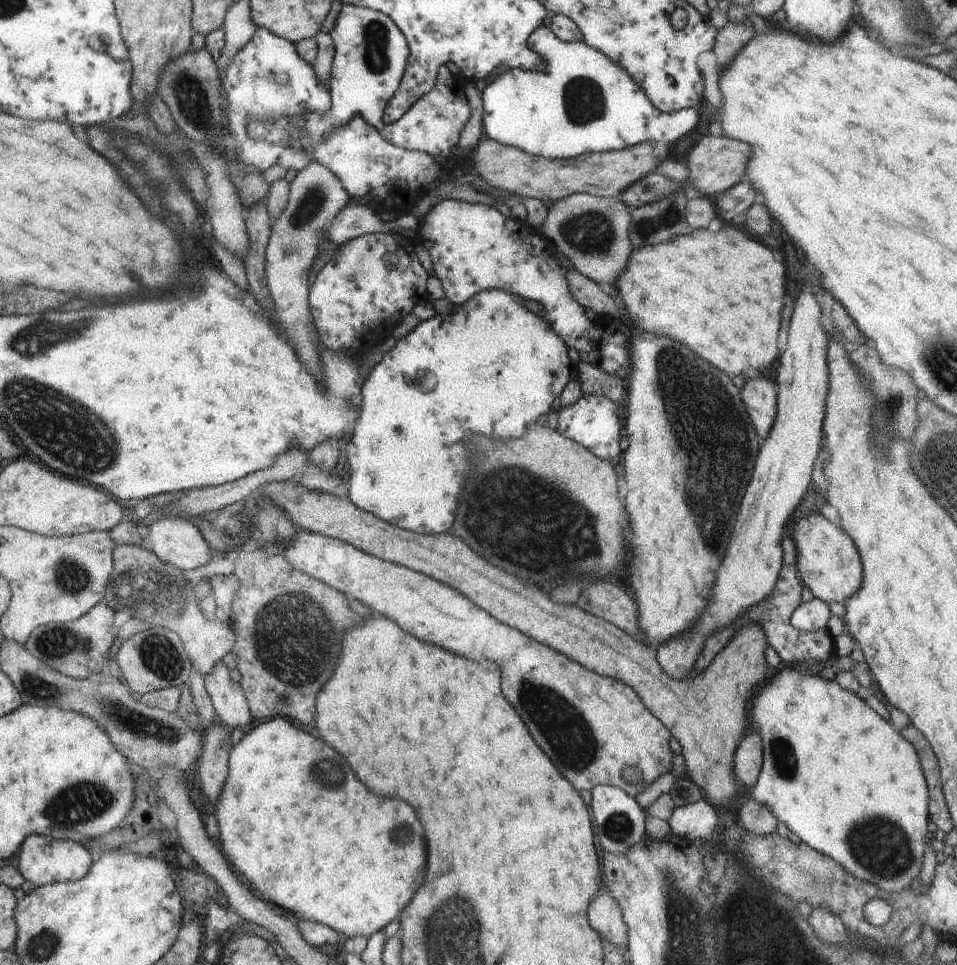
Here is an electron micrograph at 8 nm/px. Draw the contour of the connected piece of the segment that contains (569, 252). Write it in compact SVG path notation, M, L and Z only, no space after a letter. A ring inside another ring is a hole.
M574 193L552 203L540 234L569 258L572 268L597 282L621 306L615 282L634 250L629 235L631 222L629 207L620 199Z

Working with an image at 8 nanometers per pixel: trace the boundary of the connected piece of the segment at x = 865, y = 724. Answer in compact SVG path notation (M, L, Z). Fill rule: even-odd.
M791 667L781 670L778 674L770 672L768 680L758 688L752 699L752 728L760 737L763 761L756 784L751 787L748 796L763 804L782 824L786 824L802 843L833 858L856 878L877 884L882 890L888 892L898 892L915 884L913 881L919 876L924 847L930 841L931 835L928 831L928 787L918 755L912 744L900 736L899 731L890 721L882 719L856 693L840 687L836 681L810 674L810 670L798 671L795 667Z

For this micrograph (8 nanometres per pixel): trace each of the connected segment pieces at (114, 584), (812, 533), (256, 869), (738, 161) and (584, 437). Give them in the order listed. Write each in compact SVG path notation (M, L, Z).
M116 545L113 554L113 572L107 586L107 604L114 610L114 627L119 629L134 616L140 620L152 620L152 624L166 626L184 642L184 648L195 670L204 677L215 664L230 653L235 643L233 630L217 618L208 620L196 600L193 584L184 579L183 571L163 563L147 546Z
M822 513L808 514L806 518L803 517L799 521L797 520L792 528L791 537L796 545L796 564L803 584L812 591L815 598L819 598L826 604L845 604L847 598L852 596L852 593L855 593L857 588L860 588L863 577L862 561L853 540L842 528L838 528L834 523L828 522Z
M274 717L269 722L264 722L245 732L244 738L232 747L229 764L227 780L223 784L219 801L214 808L219 828L219 839L215 839L215 841L226 860L238 872L242 872L242 876L250 882L250 888L255 894L269 904L278 904L280 908L292 912L299 921L312 921L329 926L344 938L357 936L368 938L371 934L382 930L387 924L398 919L401 910L412 900L414 892L420 888L424 872L426 872L426 844L424 844L424 836L422 836L422 826L416 820L416 814L408 808L408 804L404 804L404 802L398 804L392 800L380 802L378 798L374 798L356 780L352 768L336 750L332 750L326 742L314 738L312 734L284 717Z
M703 137L689 152L685 166L690 170L688 186L691 191L698 192L710 198L715 194L732 188L735 184L744 182L745 168L752 148L748 144L738 142L728 137Z
M583 394L578 402L569 407L562 407L558 412L557 429L562 436L588 448L592 454L604 460L614 460L620 454L620 416L617 403L601 394L599 396Z

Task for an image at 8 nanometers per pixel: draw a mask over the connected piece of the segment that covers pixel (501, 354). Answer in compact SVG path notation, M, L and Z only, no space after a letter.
M490 290L479 292L470 300L456 308L447 316L433 317L421 321L414 330L410 331L405 337L398 339L396 345L383 356L381 362L368 373L363 385L361 386L361 409L359 417L351 434L351 441L346 446L343 459L348 461L350 466L349 481L349 500L358 508L377 516L380 520L389 522L397 527L414 531L423 535L437 535L446 533L452 526L454 516L456 516L456 504L460 498L460 492L464 490L466 476L470 474L472 462L470 454L464 446L450 446L450 438L456 440L470 440L470 434L482 434L488 438L520 438L524 436L526 428L540 416L548 415L554 400L561 395L566 385L575 377L575 365L570 362L568 357L568 347L554 334L553 330L538 316L534 310L526 310L520 304L518 296L510 296L500 290Z

